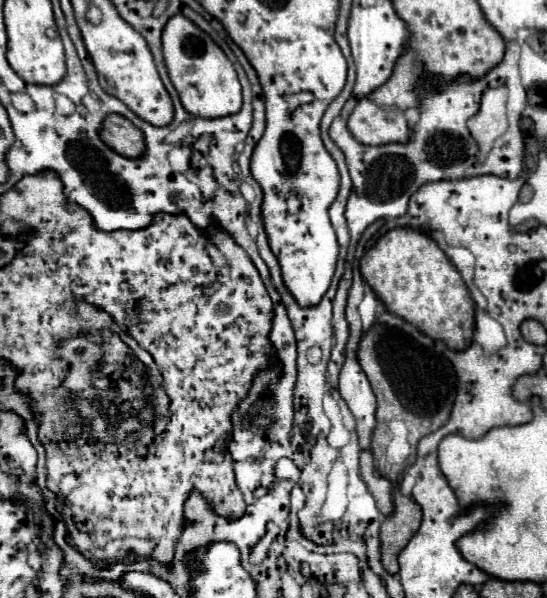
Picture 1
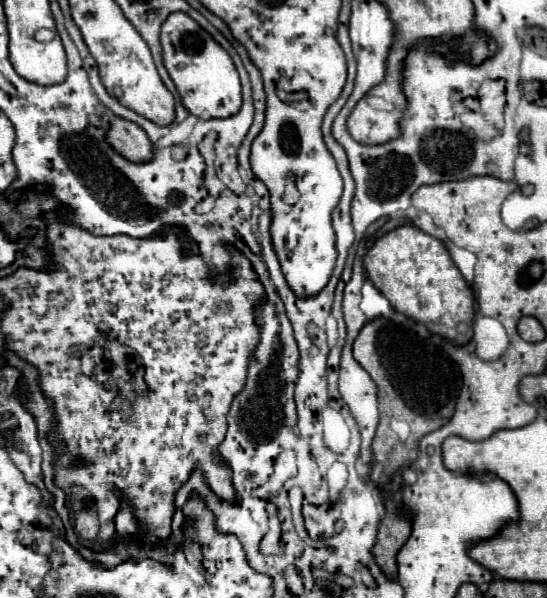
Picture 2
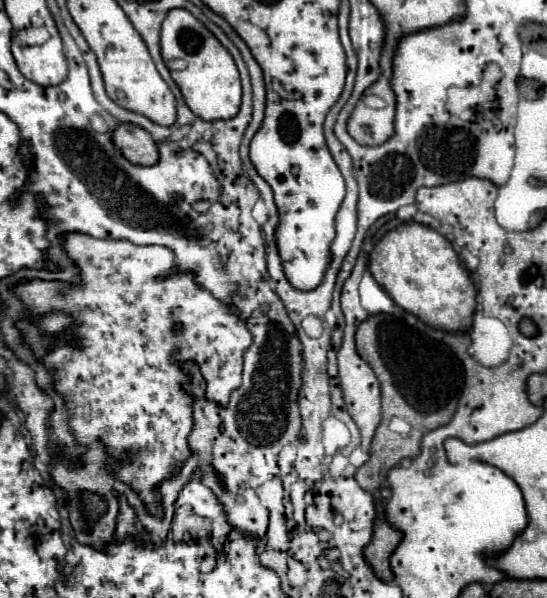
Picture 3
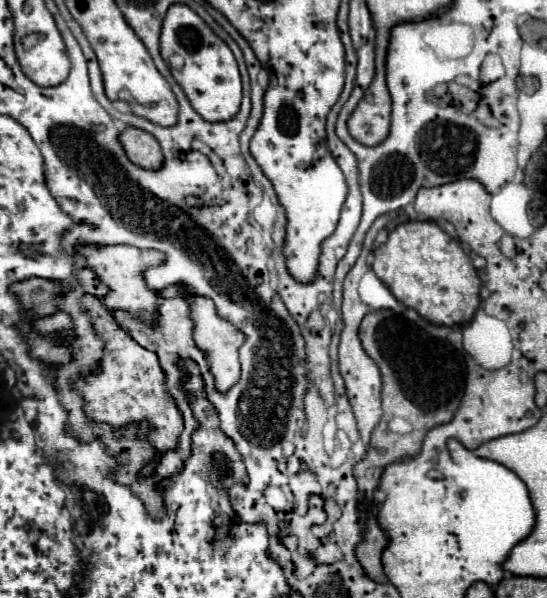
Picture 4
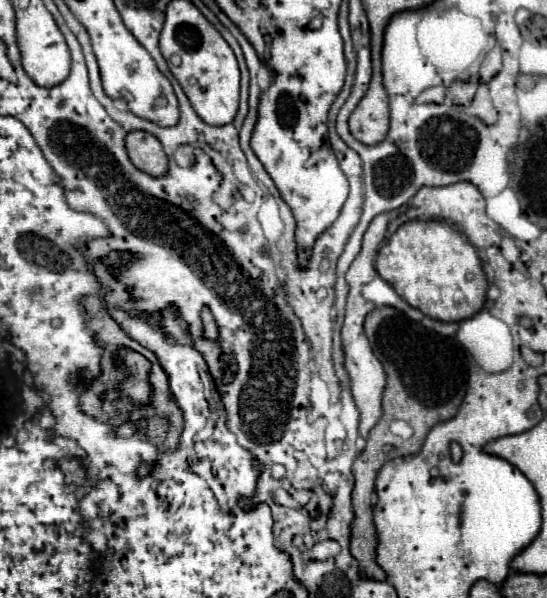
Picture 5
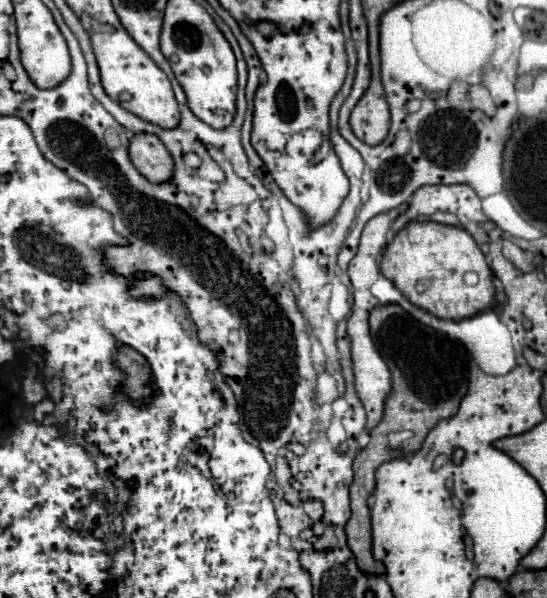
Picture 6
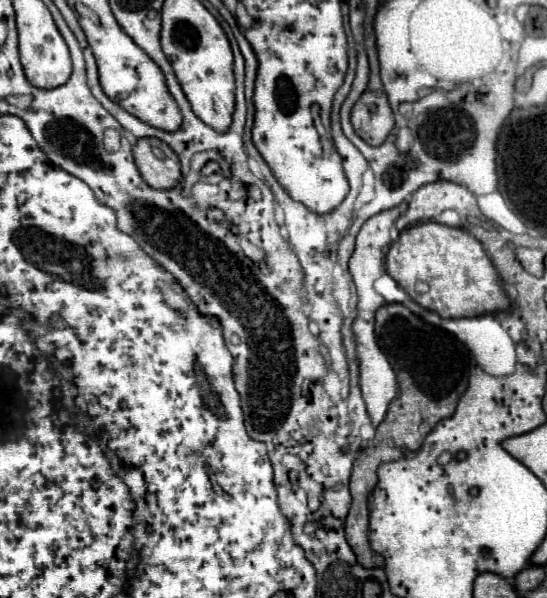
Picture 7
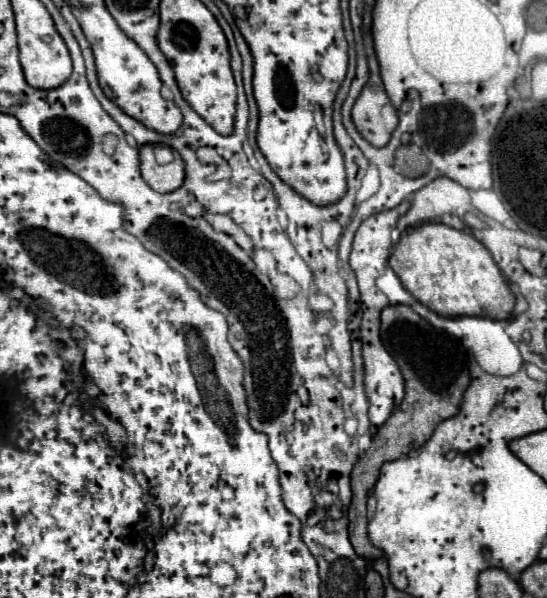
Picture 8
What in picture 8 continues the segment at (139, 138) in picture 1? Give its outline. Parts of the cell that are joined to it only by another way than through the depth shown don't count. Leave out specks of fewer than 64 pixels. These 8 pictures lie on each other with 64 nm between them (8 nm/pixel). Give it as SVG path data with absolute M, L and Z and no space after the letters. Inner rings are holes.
M142 146L140 150L140 168L142 178L154 188L156 192L174 192L184 184L184 162L176 154L174 162L160 166L154 158L154 146Z

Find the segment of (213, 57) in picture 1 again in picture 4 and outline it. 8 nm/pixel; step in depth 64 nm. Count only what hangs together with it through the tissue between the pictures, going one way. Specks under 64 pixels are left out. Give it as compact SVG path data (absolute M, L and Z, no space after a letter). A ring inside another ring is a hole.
M172 4L166 12L160 36L160 52L162 58L168 60L172 54L180 54L184 58L184 66L180 70L172 70L172 76L182 86L188 96L192 108L206 122L226 122L240 110L242 86L240 72L232 50L220 40L212 28L186 4Z

